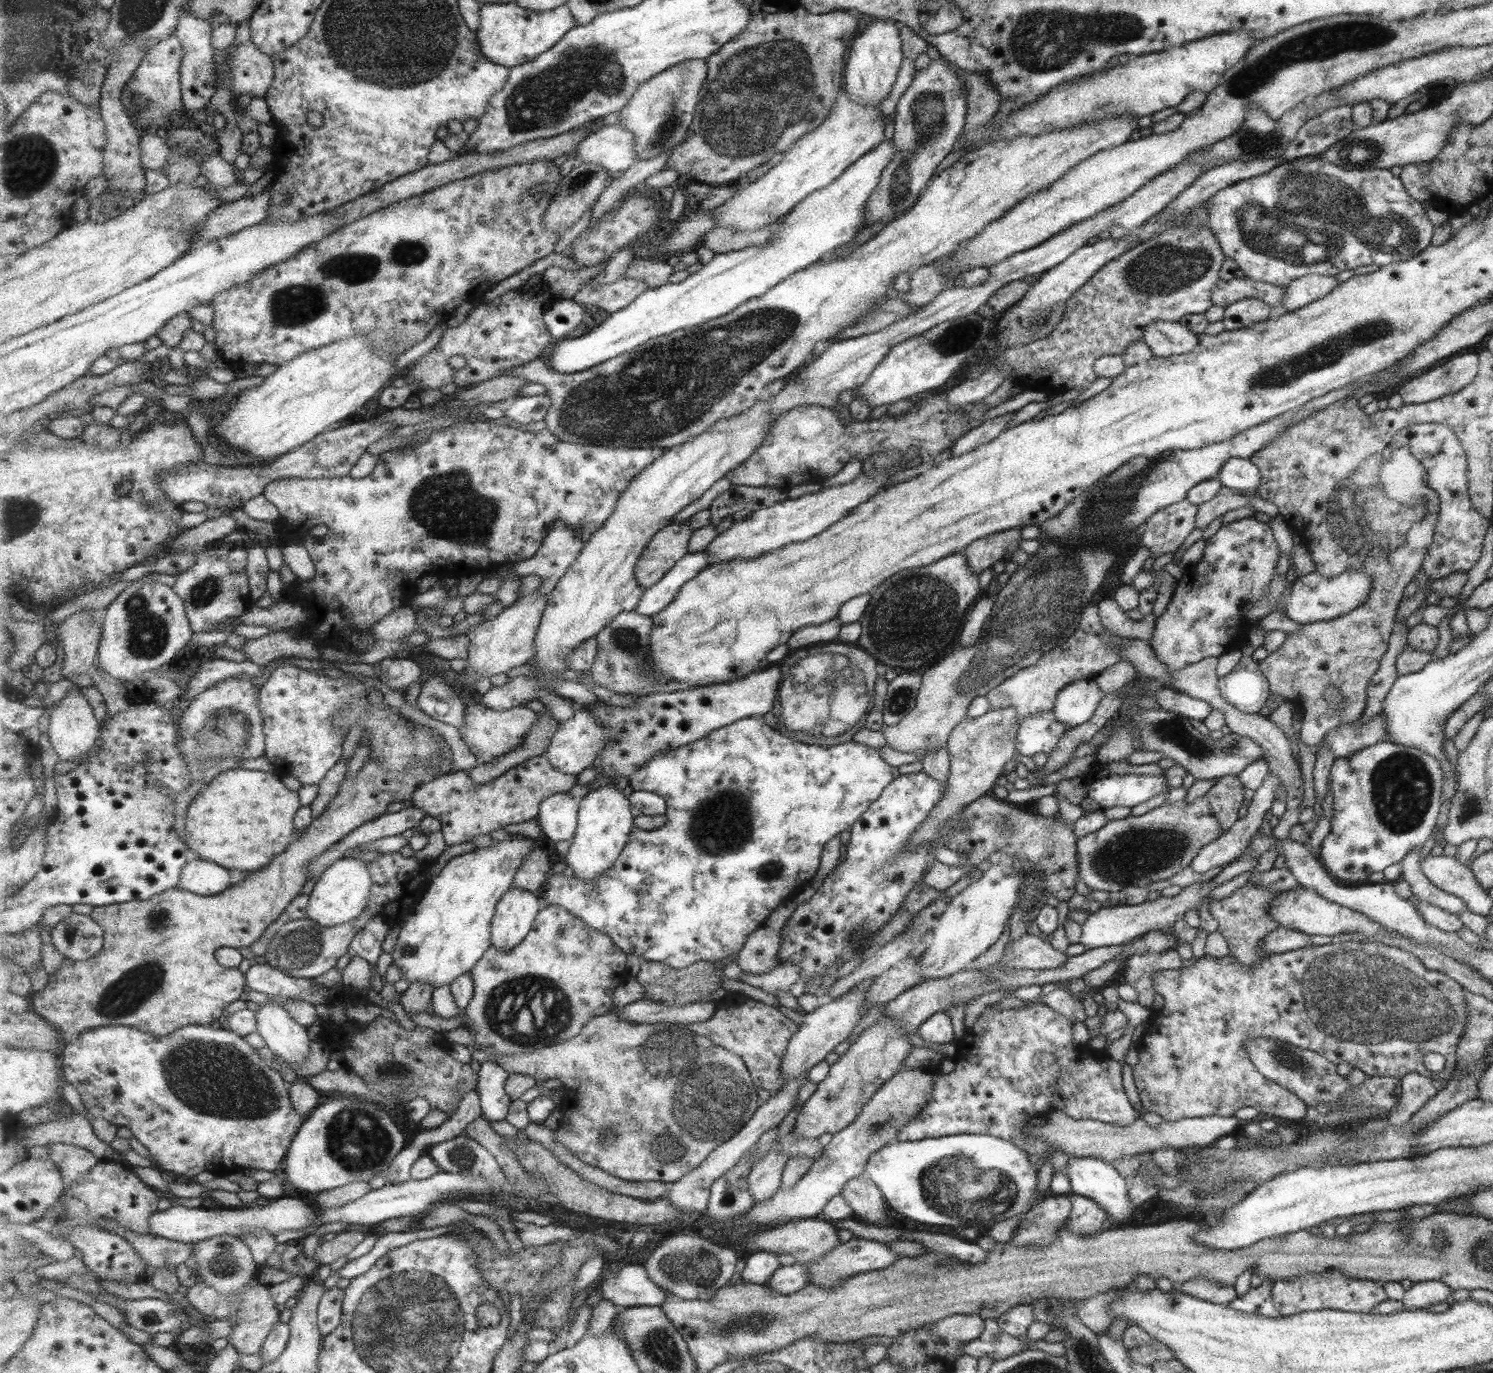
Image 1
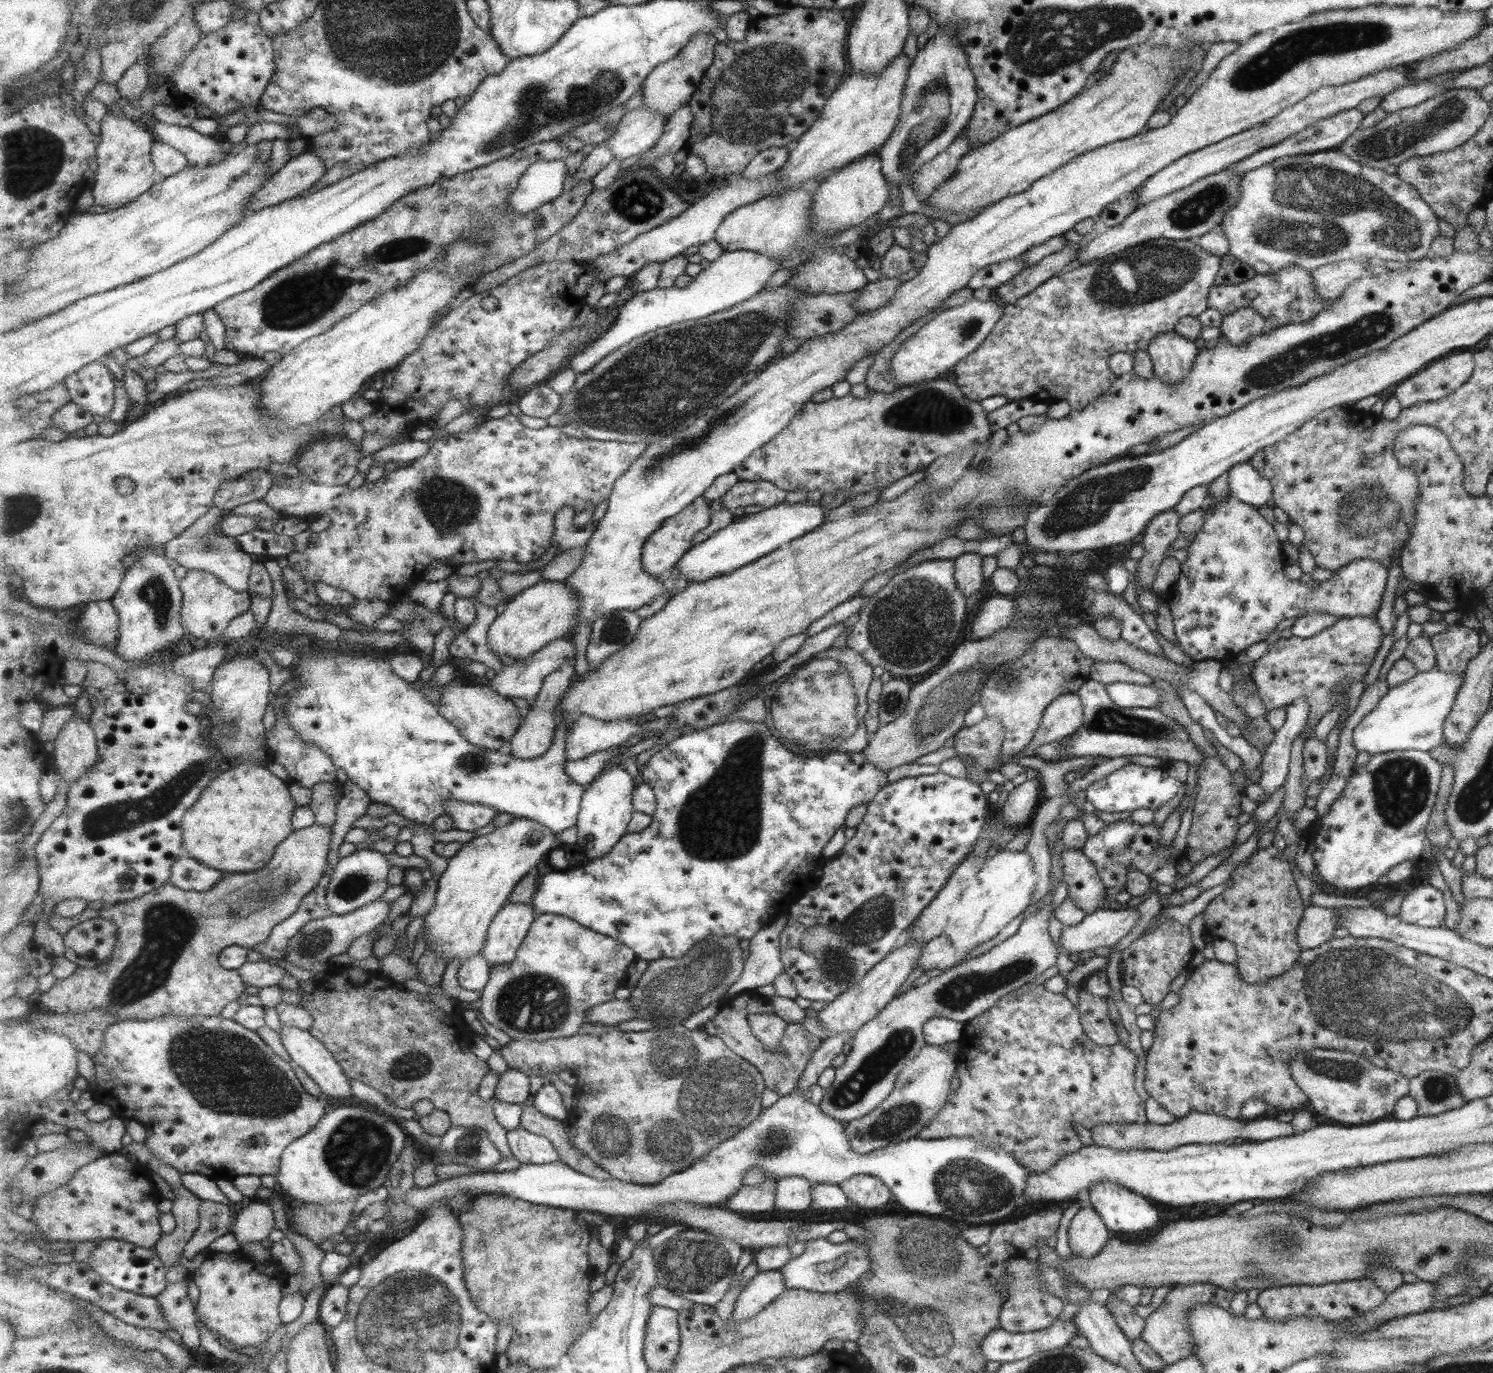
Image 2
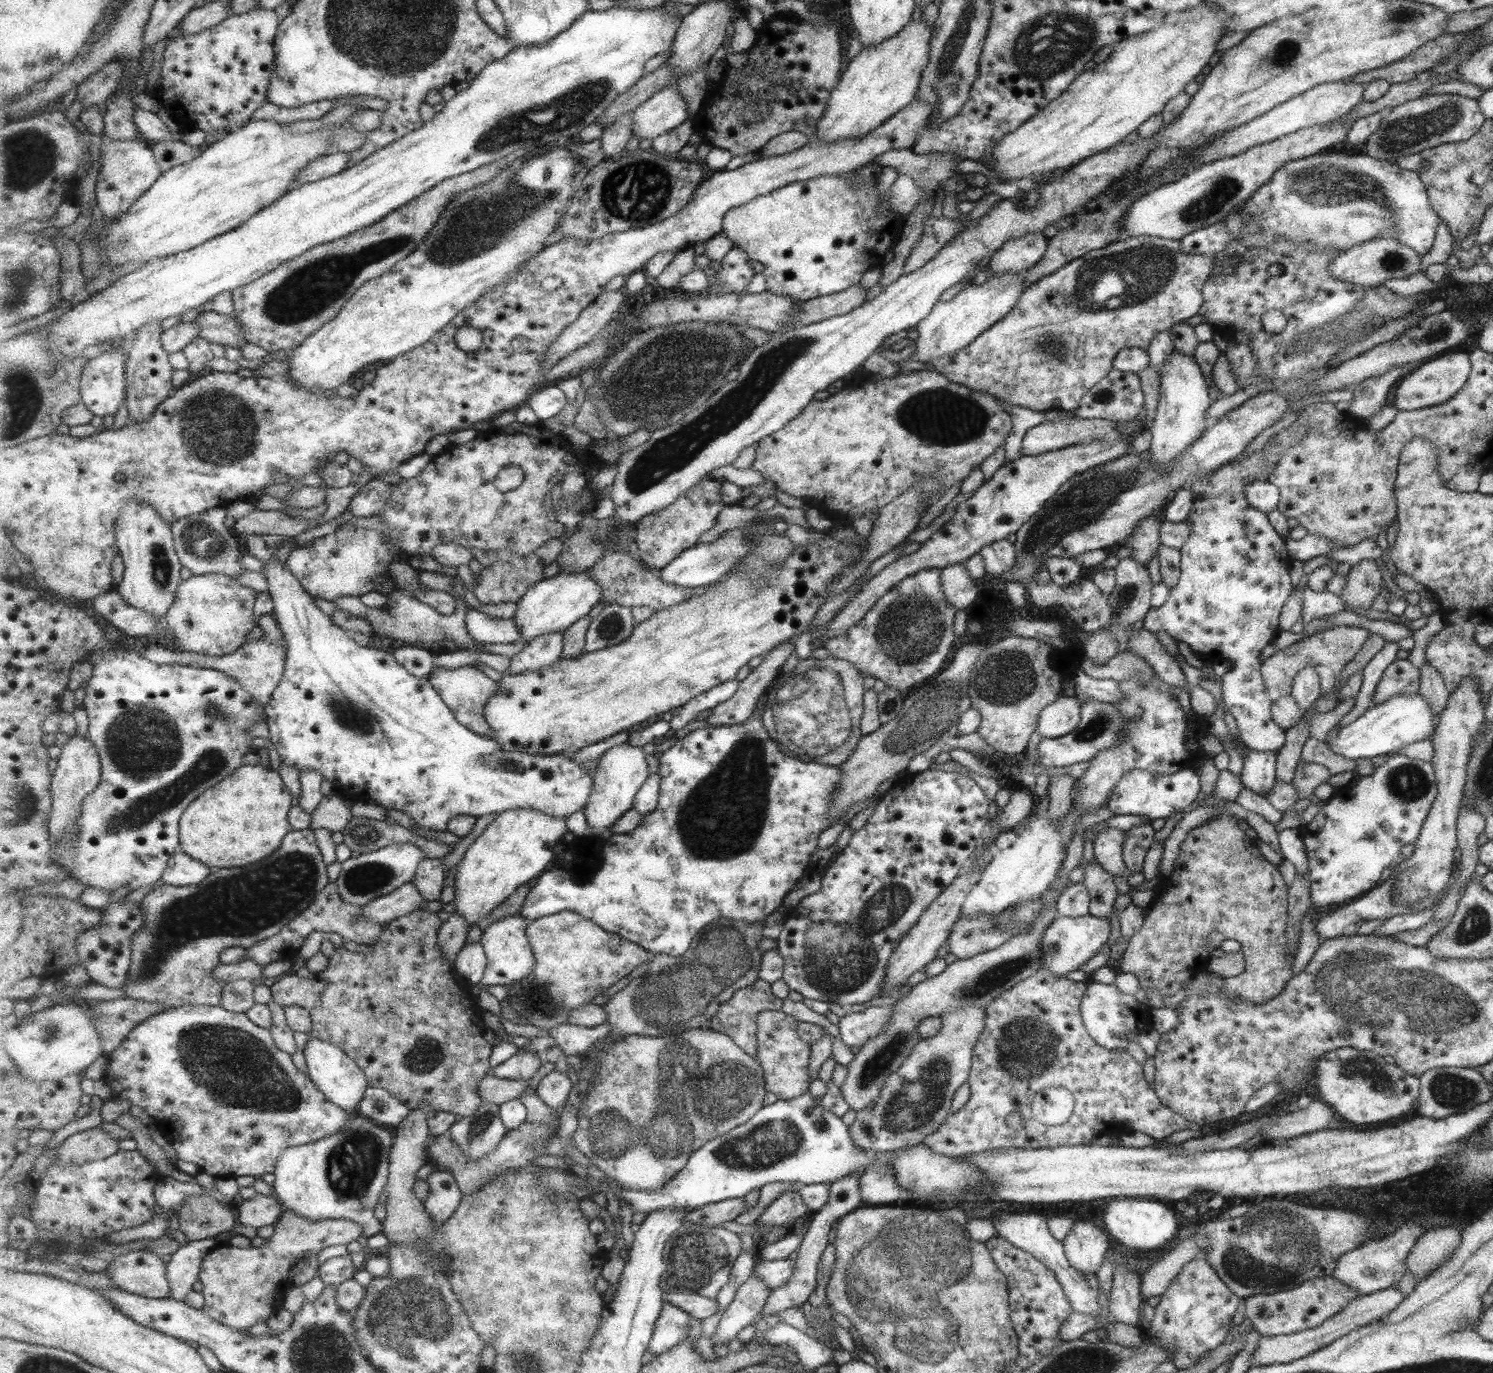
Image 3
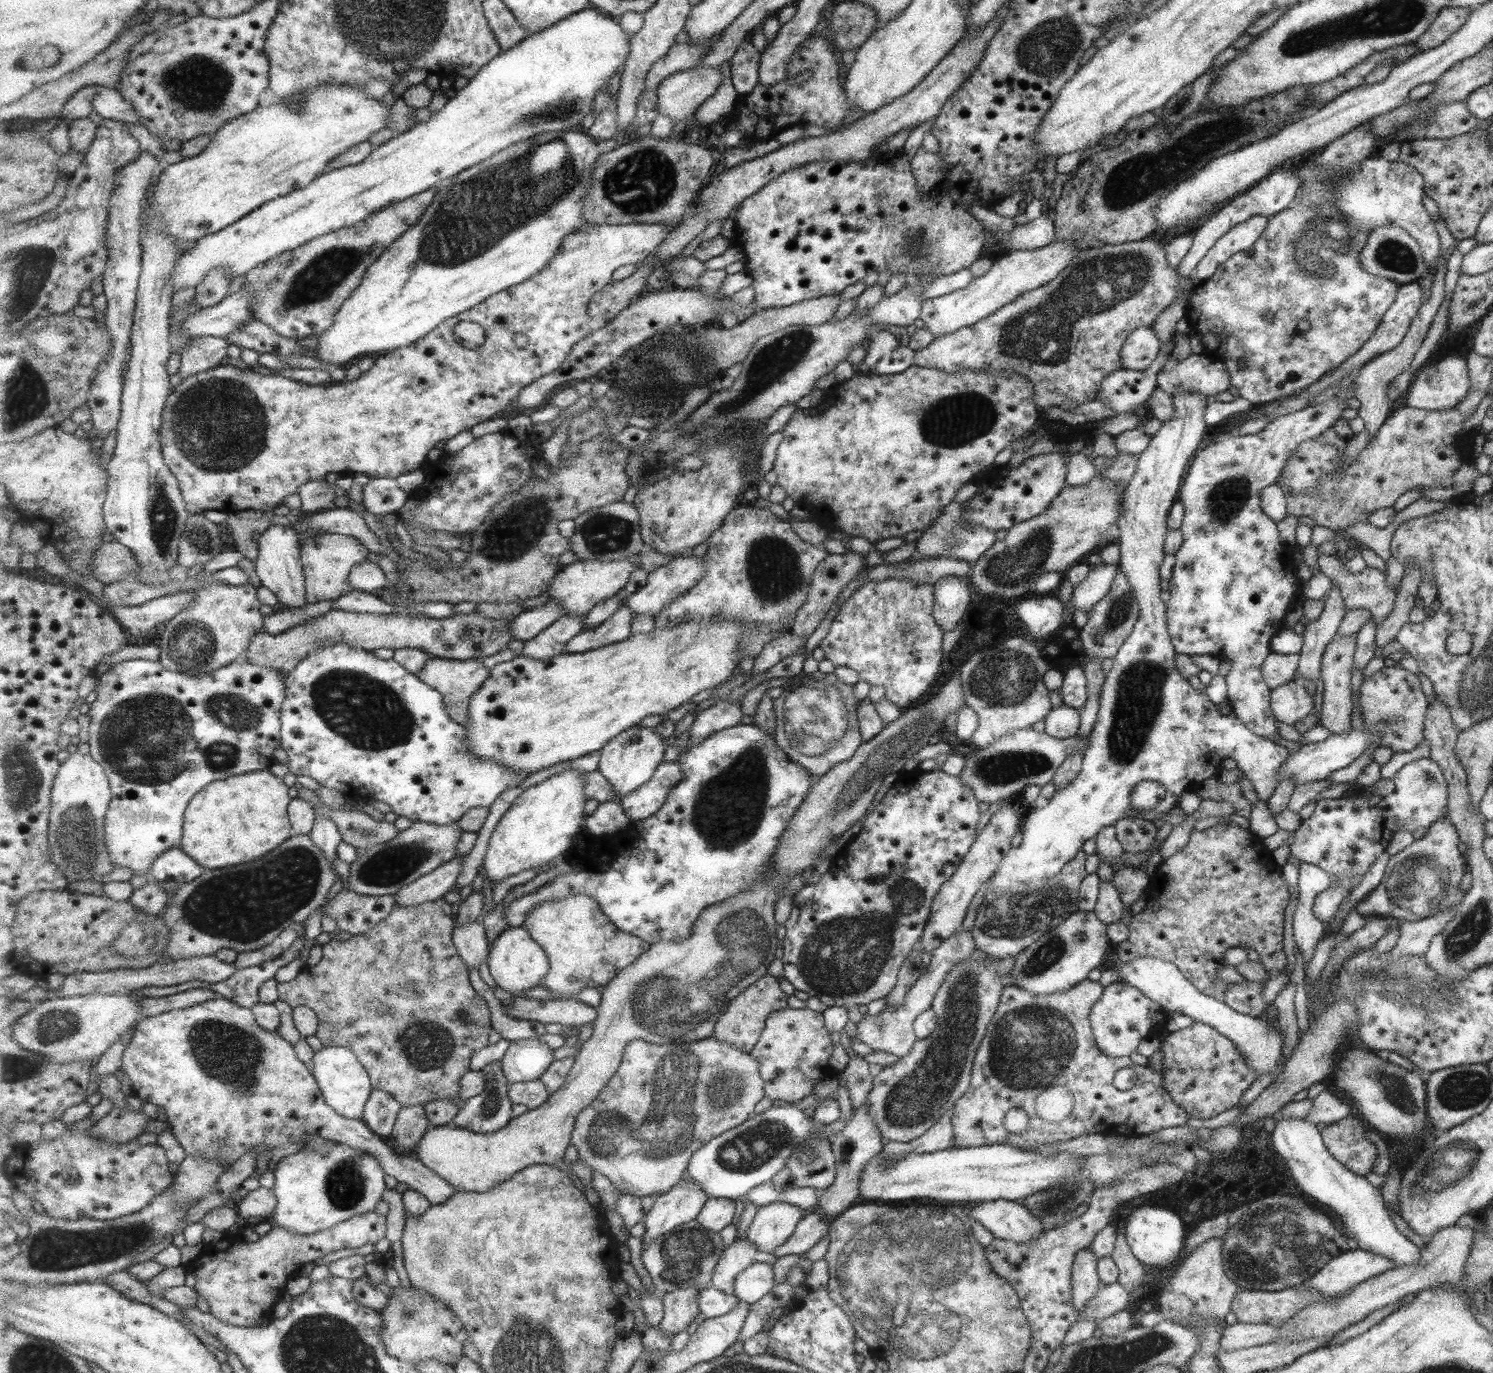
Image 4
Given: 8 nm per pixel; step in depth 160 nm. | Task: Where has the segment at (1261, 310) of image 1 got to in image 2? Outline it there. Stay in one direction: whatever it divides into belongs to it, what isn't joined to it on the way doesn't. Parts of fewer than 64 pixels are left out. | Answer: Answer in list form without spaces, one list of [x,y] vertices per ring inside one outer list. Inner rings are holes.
[[[1249,306],[1237,308],[1222,316],[1220,324],[1220,333],[1237,346],[1244,343],[1249,336],[1259,334],[1267,328],[1264,318]]]

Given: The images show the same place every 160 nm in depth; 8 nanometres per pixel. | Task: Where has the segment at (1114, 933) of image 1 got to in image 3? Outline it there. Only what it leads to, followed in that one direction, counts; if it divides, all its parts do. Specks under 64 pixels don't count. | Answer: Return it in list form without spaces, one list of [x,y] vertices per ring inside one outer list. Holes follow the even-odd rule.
[[[1089,914],[1075,918],[1056,916],[1040,940],[1042,966],[1054,975],[1063,977],[1066,972],[1078,970],[1077,967],[1095,955],[1106,944],[1109,923],[1107,918],[1097,918]]]

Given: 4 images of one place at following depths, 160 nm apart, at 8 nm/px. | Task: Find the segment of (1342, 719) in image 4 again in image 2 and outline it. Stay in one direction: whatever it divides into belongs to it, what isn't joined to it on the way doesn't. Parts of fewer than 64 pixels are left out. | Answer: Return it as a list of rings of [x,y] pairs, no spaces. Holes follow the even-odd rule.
[[[1376,616],[1337,620],[1335,624],[1331,624],[1329,628],[1321,630],[1319,634],[1311,638],[1279,638],[1277,642],[1269,646],[1268,652],[1253,662],[1250,677],[1256,686],[1256,694],[1264,703],[1264,709],[1267,712],[1287,707],[1296,698],[1304,696],[1309,714],[1302,732],[1307,733],[1338,702],[1345,701],[1346,710],[1347,700],[1343,698],[1345,690],[1332,695],[1336,684],[1344,680],[1348,682],[1348,688],[1350,684],[1358,680],[1362,681],[1381,642],[1381,628],[1377,624]]]

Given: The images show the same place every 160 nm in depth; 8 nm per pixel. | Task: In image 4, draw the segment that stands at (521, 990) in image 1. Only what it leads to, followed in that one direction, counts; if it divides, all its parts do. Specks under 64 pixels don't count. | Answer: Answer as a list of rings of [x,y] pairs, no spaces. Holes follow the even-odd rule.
[[[570,894],[567,898],[554,898],[542,902],[528,914],[524,927],[530,930],[551,962],[551,970],[540,982],[554,992],[554,998],[571,998],[588,988],[605,988],[628,966],[631,966],[651,947],[635,934],[620,927],[601,910],[596,898],[588,894]]]

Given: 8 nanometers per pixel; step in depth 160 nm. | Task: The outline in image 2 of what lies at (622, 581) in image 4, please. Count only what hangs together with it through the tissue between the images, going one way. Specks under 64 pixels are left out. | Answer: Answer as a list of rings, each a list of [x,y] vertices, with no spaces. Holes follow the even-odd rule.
[[[542,581],[527,588],[513,601],[506,603],[504,613],[493,622],[488,634],[491,651],[523,661],[534,653],[545,649],[549,643],[569,635],[581,610],[581,599],[567,582]]]

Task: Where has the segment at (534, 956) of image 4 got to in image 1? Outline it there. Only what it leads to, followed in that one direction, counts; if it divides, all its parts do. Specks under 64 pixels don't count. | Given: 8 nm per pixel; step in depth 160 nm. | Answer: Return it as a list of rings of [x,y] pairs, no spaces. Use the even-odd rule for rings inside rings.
[[[513,885],[497,905],[492,945],[500,952],[519,946],[532,932],[543,907],[543,899],[538,894]]]

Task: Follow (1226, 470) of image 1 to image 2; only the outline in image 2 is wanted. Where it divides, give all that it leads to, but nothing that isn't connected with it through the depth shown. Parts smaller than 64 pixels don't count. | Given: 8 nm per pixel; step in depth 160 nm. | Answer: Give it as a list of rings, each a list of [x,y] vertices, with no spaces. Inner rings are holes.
[[[1248,462],[1233,465],[1227,471],[1226,482],[1230,496],[1236,498],[1241,508],[1257,508],[1271,499],[1271,485]]]

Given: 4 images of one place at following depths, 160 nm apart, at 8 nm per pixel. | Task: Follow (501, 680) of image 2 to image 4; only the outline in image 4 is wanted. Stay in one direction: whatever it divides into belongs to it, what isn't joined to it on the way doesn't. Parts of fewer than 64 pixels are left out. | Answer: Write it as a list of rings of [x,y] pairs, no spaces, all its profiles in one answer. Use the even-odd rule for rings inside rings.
[[[589,613],[583,617],[565,616],[557,620],[532,640],[525,641],[521,656],[537,661],[549,661],[564,654],[569,642],[582,634],[587,616]]]

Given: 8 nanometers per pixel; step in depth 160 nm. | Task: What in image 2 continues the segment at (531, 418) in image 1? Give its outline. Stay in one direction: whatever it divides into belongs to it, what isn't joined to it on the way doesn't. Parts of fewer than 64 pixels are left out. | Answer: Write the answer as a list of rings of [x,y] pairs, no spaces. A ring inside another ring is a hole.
[[[546,383],[525,392],[518,402],[520,412],[533,418],[546,418],[560,410],[562,396]]]

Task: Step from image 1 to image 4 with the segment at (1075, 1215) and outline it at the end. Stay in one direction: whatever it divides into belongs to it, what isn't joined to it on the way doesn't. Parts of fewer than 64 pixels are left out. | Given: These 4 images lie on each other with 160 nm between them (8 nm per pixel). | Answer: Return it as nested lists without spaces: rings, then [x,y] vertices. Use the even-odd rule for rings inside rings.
[[[1087,1247],[1077,1252],[1072,1262],[1072,1303],[1077,1314],[1102,1285],[1097,1276],[1097,1261],[1092,1248]]]

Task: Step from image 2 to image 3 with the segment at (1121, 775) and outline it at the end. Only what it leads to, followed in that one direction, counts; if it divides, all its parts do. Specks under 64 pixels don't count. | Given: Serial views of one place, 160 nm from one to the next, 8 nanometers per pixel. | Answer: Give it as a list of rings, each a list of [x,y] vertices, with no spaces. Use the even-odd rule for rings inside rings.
[[[1183,769],[1173,774],[1157,774],[1146,770],[1130,770],[1121,776],[1115,789],[1109,794],[1104,807],[1117,814],[1138,814],[1147,816],[1151,821],[1165,819],[1178,810],[1185,810],[1195,800],[1200,790],[1200,779],[1192,769]]]

